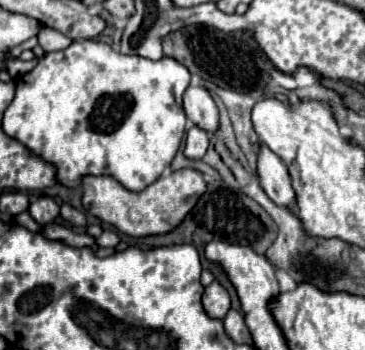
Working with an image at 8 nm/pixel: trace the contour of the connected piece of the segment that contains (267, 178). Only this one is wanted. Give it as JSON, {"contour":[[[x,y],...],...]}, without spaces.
{"contour":[[[259,144],[257,150],[257,174],[261,188],[275,204],[293,206],[293,188],[285,162],[281,162],[281,158],[277,158],[277,154],[273,154],[265,144]]]}

